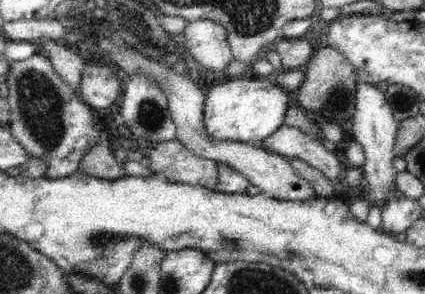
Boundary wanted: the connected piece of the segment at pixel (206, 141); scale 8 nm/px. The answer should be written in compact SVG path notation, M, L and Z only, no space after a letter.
M101 35L94 37L94 45L102 53L105 51L110 56L111 61L117 63L128 75L132 71L139 73L149 73L153 81L157 81L160 89L163 89L167 99L168 109L171 112L171 118L176 126L176 138L188 150L204 159L225 163L245 177L251 185L260 189L260 194L266 195L272 199L281 199L282 201L304 201L316 197L313 187L303 177L300 177L292 167L289 159L273 151L255 147L250 143L236 141L216 140L210 138L204 129L203 109L204 94L202 90L194 85L188 76L174 72L172 67L164 64L150 56L144 55L132 46L128 46L122 40L116 41L110 38L110 35Z

